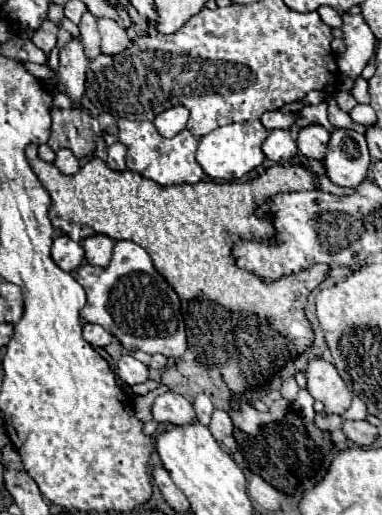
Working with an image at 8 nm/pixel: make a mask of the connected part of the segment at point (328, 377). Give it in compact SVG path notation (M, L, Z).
M312 358L306 370L308 392L324 402L328 414L344 414L350 408L352 392L346 388L336 366L324 358Z

